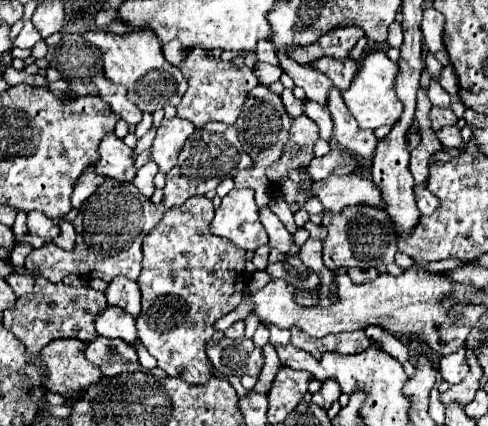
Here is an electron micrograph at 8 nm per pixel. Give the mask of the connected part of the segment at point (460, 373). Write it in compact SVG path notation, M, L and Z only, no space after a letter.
M465 346L459 348L455 354L443 356L439 360L439 372L441 372L445 382L459 384L469 372L469 364L467 364L467 358L465 358Z

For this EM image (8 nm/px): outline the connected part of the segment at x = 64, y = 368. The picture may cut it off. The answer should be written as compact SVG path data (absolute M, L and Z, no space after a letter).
M77 338L51 342L39 352L39 364L45 368L43 388L71 400L87 386L101 380L99 366L91 364L83 352L87 342Z

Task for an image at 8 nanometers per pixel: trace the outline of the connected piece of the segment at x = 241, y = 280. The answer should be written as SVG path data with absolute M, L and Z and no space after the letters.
M195 196L189 198L183 206L169 208L143 242L143 270L137 280L143 304L143 310L137 318L137 338L145 344L147 352L157 360L157 366L163 372L189 384L203 384L207 378L211 378L205 344L215 334L213 324L245 298L249 280L245 272L245 252L235 250L231 242L223 242L223 238L209 234L213 212L215 206L205 196Z

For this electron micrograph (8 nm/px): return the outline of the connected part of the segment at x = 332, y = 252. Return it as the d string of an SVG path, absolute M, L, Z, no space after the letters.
M347 206L339 214L325 214L321 224L327 228L327 238L323 240L323 262L329 270L351 266L363 268L365 260L361 260L359 254L387 254L387 264L391 264L397 254L397 232L393 220L383 208Z

